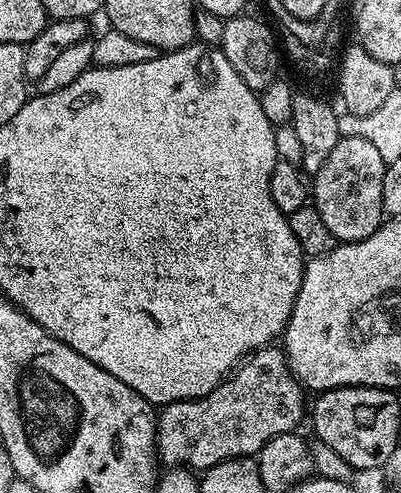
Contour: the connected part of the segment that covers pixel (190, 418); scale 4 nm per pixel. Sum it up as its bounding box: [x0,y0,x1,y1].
[156,347,308,471]

